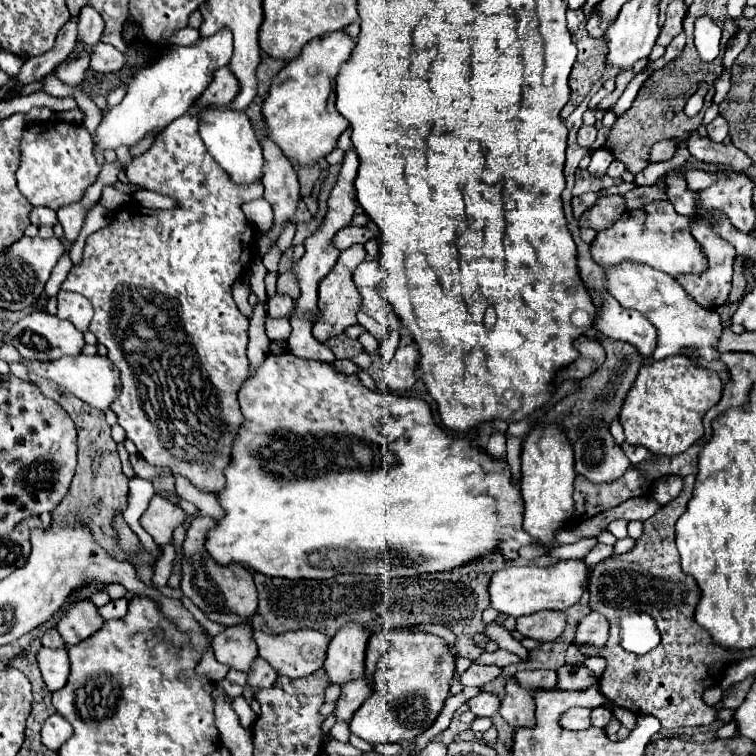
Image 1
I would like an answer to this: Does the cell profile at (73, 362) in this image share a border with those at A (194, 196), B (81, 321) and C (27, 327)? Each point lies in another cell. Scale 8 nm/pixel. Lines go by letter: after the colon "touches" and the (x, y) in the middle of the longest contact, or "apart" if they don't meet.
A: touches (119, 379)
B: apart
C: touches (52, 359)

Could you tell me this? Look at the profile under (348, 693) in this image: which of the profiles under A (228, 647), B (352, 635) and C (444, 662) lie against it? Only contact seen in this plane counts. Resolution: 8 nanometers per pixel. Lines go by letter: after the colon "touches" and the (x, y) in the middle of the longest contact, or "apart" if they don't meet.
A: apart
B: touches (354, 679)
C: touches (366, 699)

